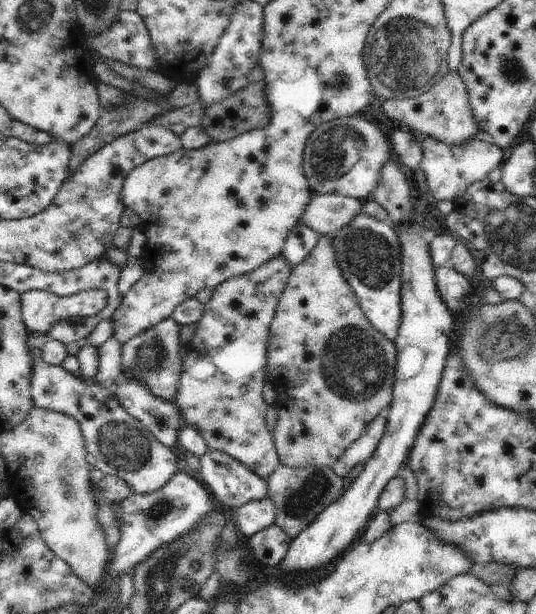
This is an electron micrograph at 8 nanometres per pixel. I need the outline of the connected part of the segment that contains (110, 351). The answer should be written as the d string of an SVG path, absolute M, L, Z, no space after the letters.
M112 336L98 348L98 372L93 381L105 387L115 387L117 378L122 374L122 345Z

